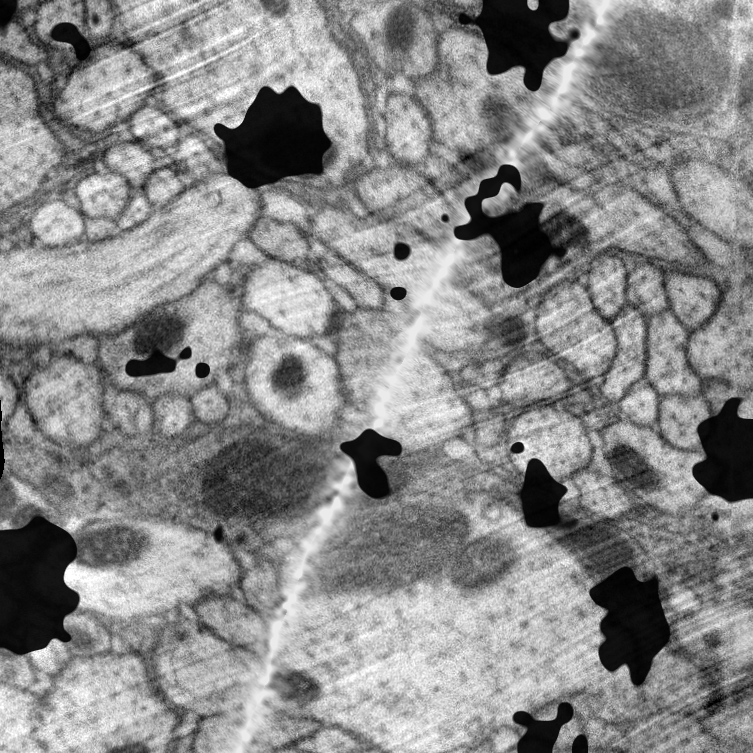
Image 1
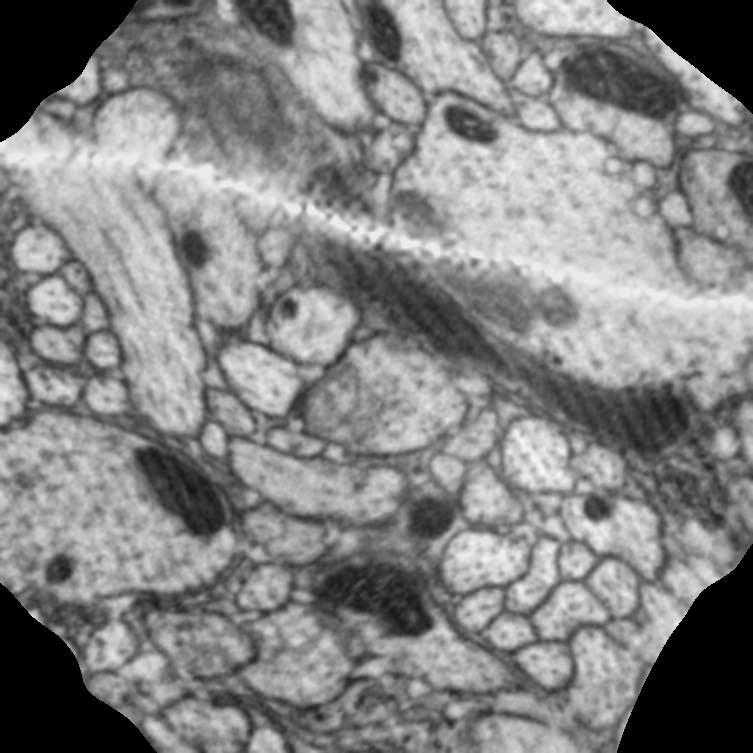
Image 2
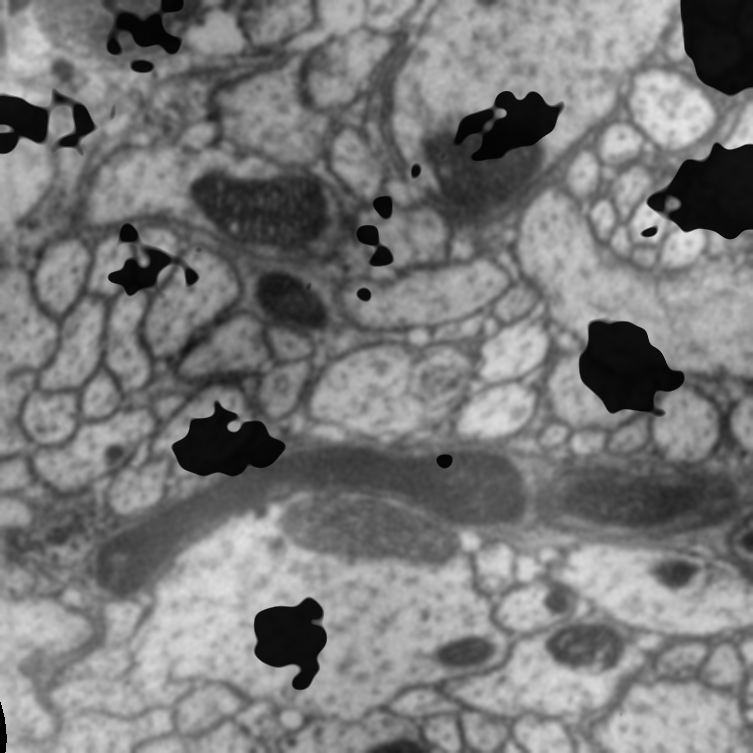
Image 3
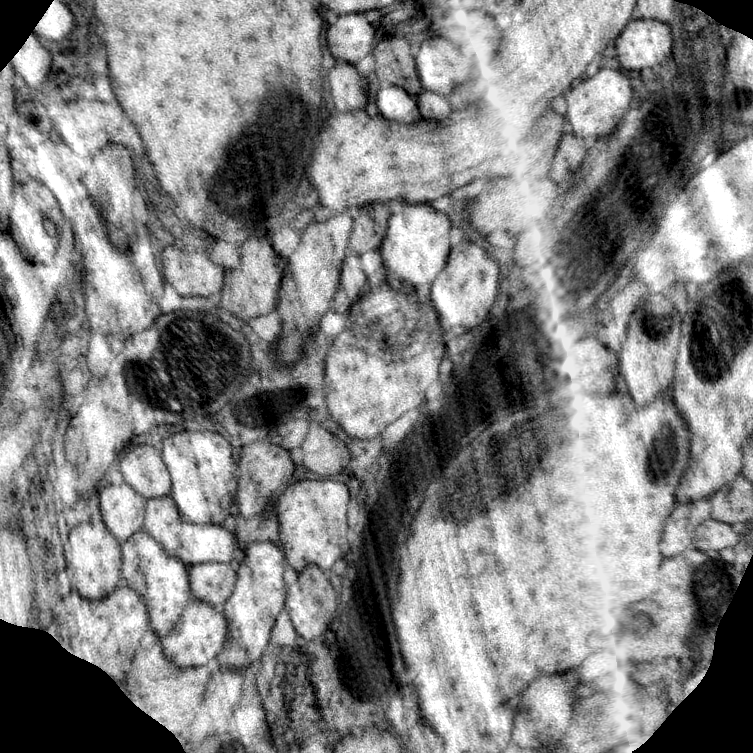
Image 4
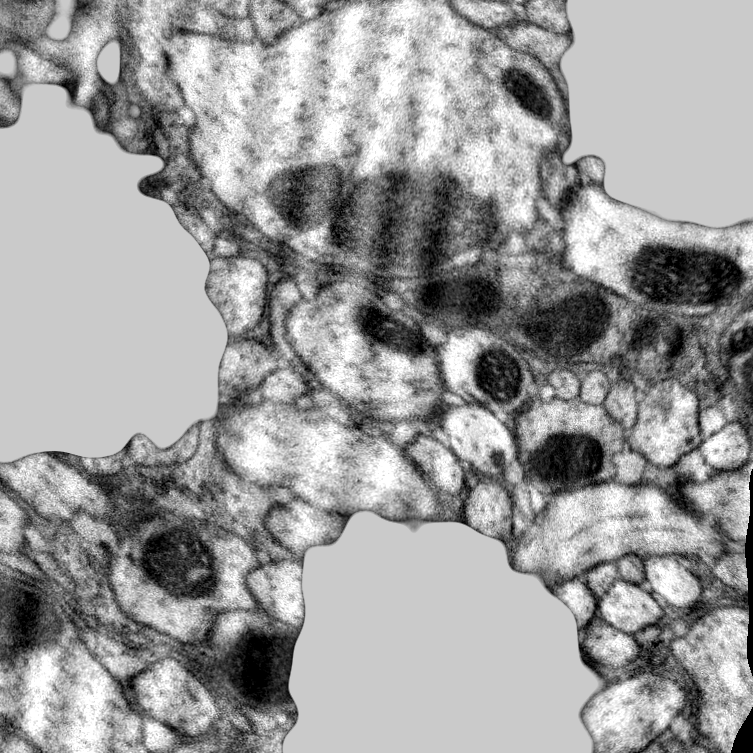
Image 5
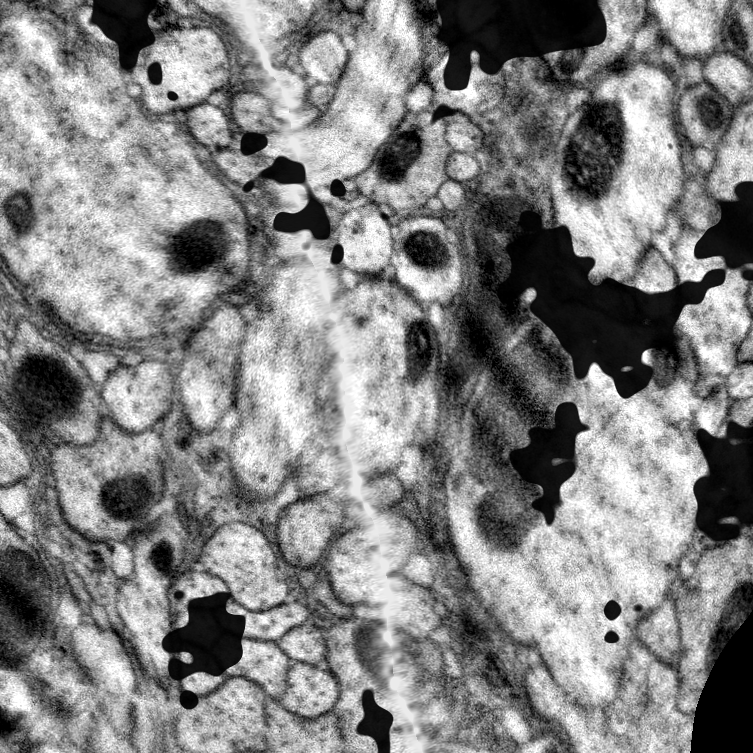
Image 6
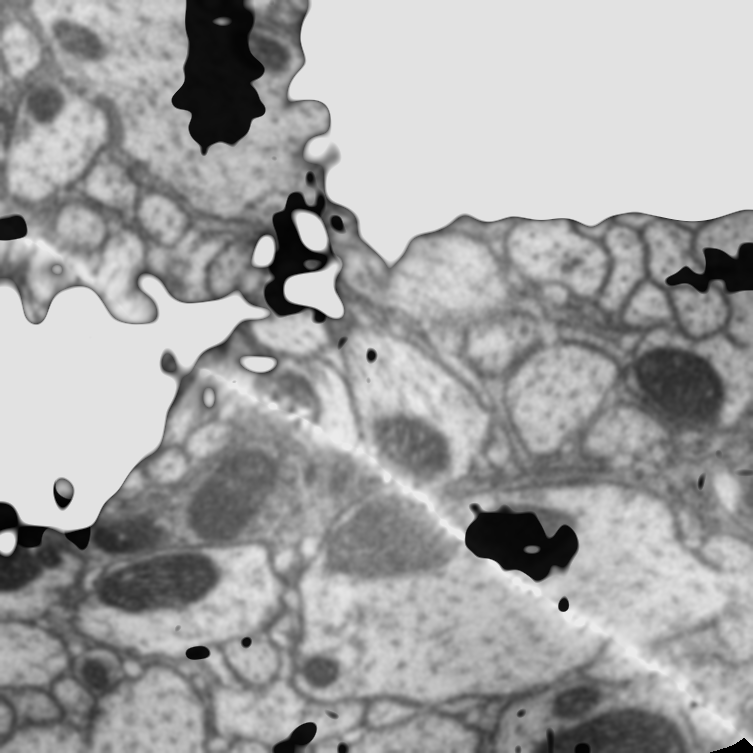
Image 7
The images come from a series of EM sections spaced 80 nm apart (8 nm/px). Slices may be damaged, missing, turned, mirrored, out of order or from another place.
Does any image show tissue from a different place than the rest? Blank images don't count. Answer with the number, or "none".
none

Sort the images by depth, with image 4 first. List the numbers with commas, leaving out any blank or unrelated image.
4, 3, 2, 1, 6, 5, 7

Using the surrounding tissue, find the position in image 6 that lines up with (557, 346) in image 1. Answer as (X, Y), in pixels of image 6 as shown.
(263, 549)

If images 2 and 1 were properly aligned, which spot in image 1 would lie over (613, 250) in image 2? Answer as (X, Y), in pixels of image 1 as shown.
(483, 674)

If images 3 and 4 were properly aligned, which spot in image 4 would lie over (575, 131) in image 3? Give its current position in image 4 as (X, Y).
(310, 70)

